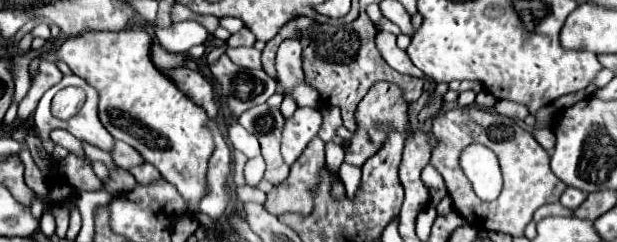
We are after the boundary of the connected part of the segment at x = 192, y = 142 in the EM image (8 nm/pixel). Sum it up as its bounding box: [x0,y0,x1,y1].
[57,29,215,203]

